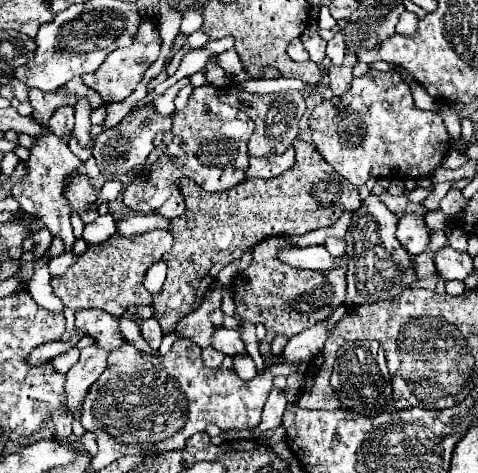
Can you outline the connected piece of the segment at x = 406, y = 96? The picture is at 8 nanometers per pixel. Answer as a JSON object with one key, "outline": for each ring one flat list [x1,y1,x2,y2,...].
{"outline":[[369,70,361,78,353,78,351,88,333,100,325,100,313,108,309,128,315,148,321,156,353,186,363,186,369,178,427,178,437,170,451,150,451,138,439,114,419,110,413,102,411,90,397,72]]}

